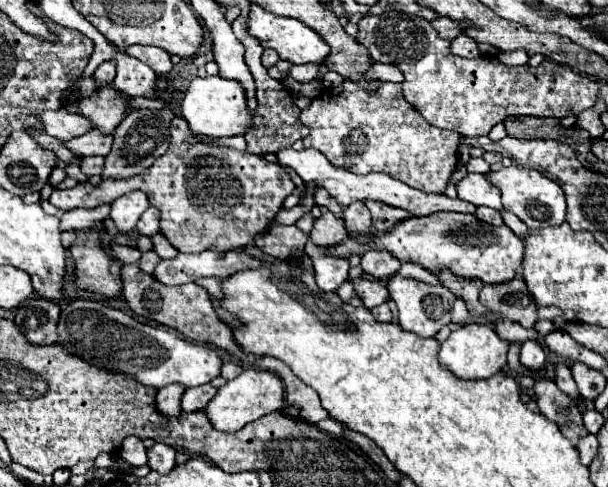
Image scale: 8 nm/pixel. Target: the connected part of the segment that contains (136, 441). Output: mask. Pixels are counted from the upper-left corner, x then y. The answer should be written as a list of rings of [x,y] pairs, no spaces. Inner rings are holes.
[[[130,435],[130,437],[124,439],[120,457],[122,457],[124,461],[128,461],[130,465],[134,465],[134,467],[140,467],[140,465],[146,465],[146,463],[148,463],[146,447],[144,447],[142,439],[136,437],[136,435]]]

